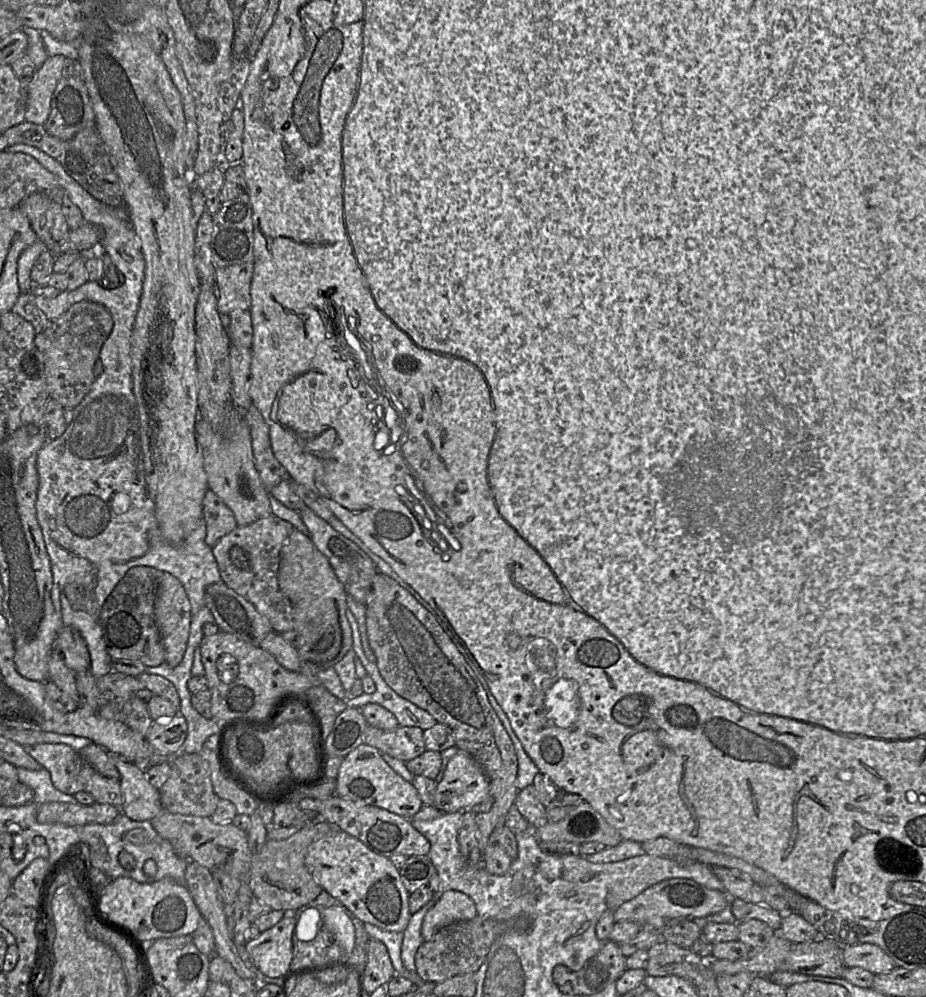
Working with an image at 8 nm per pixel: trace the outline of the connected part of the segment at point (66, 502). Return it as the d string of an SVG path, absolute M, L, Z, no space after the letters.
M16 144L7 148L6 151L32 156L57 177L60 187L80 208L85 221L102 228L103 239L97 251L108 255L124 276L124 283L110 290L103 288L98 282L86 282L75 290L60 291L53 298L35 297L30 293L21 293L11 309L12 312L31 322L36 334L43 332L46 327L38 317L26 309L28 303L38 307L47 319L55 320L77 303L94 301L105 306L113 319L112 331L99 354L103 368L102 373L97 376L83 401L76 407L65 410L65 418L68 423L65 432L54 440L48 440L37 456L39 477L36 500L37 520L51 562L53 585L59 590L61 615L64 625L75 628L85 641L90 654L89 672L97 679L112 672L110 666L112 659L105 649L102 631L97 620L98 614L107 596L130 568L150 566L172 574L181 582L195 611L206 608L204 603L205 589L211 584L221 582L221 576L212 547L205 542L206 526L204 522L179 546L172 545L163 538L155 516L154 503L146 483L144 461L140 451L139 416L133 394L131 360L131 336L143 292L146 266L140 242L129 219L126 206L111 207L100 202L69 176L59 162L38 148Z

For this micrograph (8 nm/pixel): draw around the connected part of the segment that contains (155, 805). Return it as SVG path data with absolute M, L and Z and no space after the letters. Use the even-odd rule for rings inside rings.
M117 757L119 783L123 794L121 812L135 821L151 820L162 811L159 789L146 779L146 769Z

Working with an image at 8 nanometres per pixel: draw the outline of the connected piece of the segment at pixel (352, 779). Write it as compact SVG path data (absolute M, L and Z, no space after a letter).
M361 744L343 757L336 777L336 796L378 807L408 819L413 818L423 807L416 788L385 762L378 749L366 744Z

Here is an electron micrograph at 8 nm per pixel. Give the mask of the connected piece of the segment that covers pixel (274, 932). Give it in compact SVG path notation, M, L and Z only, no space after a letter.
M284 917L275 926L245 943L246 951L262 975L278 978L290 974L293 935L300 917Z

